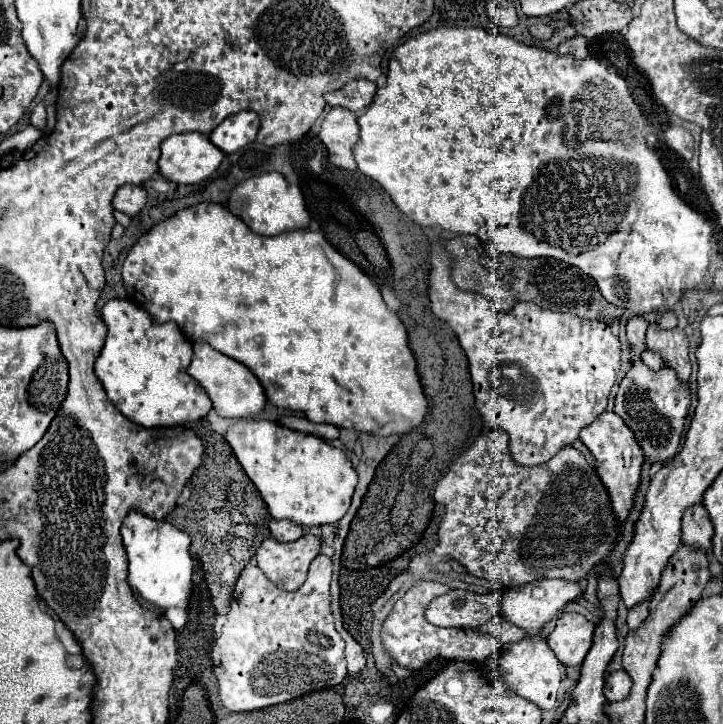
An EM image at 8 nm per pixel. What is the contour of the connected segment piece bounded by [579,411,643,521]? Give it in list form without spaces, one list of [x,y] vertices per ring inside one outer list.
[[[605,411],[591,425],[581,429],[579,437],[581,437],[583,445],[593,453],[593,457],[597,461],[595,469],[611,495],[615,515],[619,517],[619,521],[623,521],[627,517],[627,511],[633,505],[633,495],[639,485],[639,473],[641,473],[641,463],[643,463],[643,453],[635,441],[635,435],[627,429],[623,419],[619,419],[615,413]]]

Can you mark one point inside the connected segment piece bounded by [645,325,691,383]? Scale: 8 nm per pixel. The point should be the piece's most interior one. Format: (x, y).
(673, 346)

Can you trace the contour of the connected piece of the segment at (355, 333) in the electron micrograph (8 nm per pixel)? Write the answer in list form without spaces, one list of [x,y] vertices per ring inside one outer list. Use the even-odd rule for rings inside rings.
[[[199,203],[195,207],[185,207],[185,209],[177,211],[175,215],[171,215],[169,219],[151,227],[129,251],[121,273],[123,273],[123,283],[127,289],[127,295],[135,305],[147,309],[157,323],[175,321],[189,341],[207,341],[213,349],[247,365],[261,381],[261,385],[273,405],[287,407],[293,411],[305,411],[307,415],[319,415],[321,419],[325,417],[325,423],[333,423],[339,427],[365,431],[365,433],[373,433],[373,435],[411,433],[413,429],[419,427],[419,423],[425,417],[427,399],[423,395],[423,387],[417,377],[415,357],[407,345],[405,325],[401,323],[401,319],[395,313],[391,313],[387,309],[387,305],[383,303],[381,291],[377,287],[373,287],[369,283],[369,279],[359,275],[353,265],[351,267],[343,265],[337,257],[337,267],[335,267],[335,263],[331,261],[329,251],[327,251],[331,247],[325,243],[327,241],[325,241],[325,237],[321,237],[321,233],[313,233],[309,229],[289,231],[289,233],[281,233],[275,237],[259,237],[259,235],[251,233],[251,229],[247,229],[243,219],[235,217],[227,207],[223,207],[219,203]],[[339,269],[345,269],[345,273],[351,271],[353,277],[347,277],[345,273],[341,275]]]

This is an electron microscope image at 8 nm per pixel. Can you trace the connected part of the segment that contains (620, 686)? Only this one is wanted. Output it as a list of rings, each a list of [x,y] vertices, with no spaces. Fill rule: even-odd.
[[[623,669],[607,675],[607,681],[605,681],[607,701],[623,701],[629,695],[629,689],[631,689],[631,677]]]

